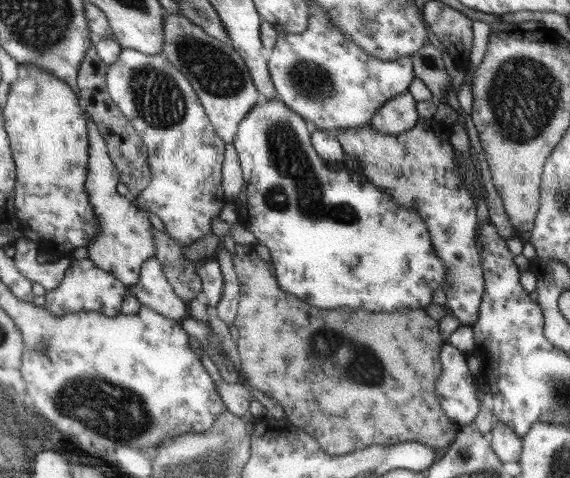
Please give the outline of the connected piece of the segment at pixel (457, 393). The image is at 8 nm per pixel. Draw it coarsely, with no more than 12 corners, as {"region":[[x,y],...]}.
{"region":[[447,342],[436,380],[441,405],[459,427],[479,411],[476,376]]}

